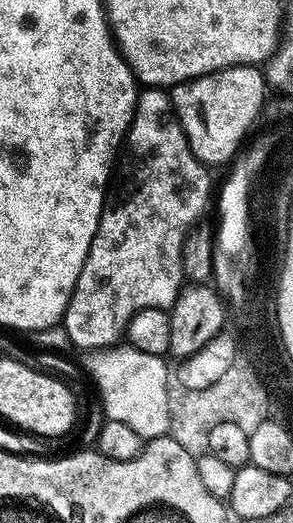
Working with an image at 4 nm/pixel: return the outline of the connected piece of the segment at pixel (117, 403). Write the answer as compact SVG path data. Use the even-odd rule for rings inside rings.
M127 343L87 350L81 357L87 373L98 387L107 420L133 428L146 441L170 433L167 393L170 369L166 367L164 357L148 355Z

